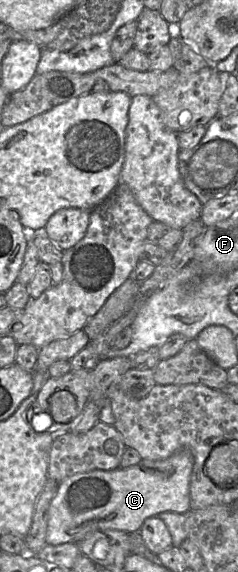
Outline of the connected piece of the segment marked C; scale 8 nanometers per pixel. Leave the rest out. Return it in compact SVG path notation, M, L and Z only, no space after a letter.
M181 450L164 460L144 460L128 468L78 473L58 484L48 509L46 543L78 543L96 531L138 533L143 522L160 513L185 514L190 510L193 456Z

